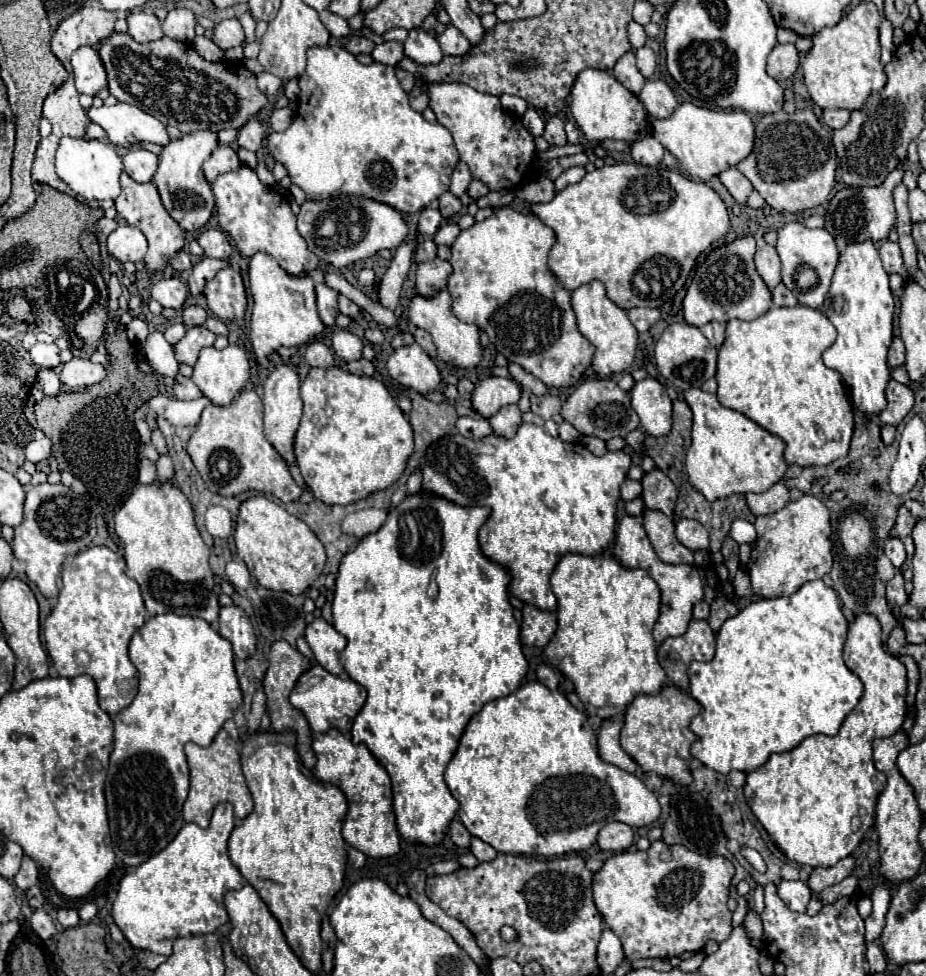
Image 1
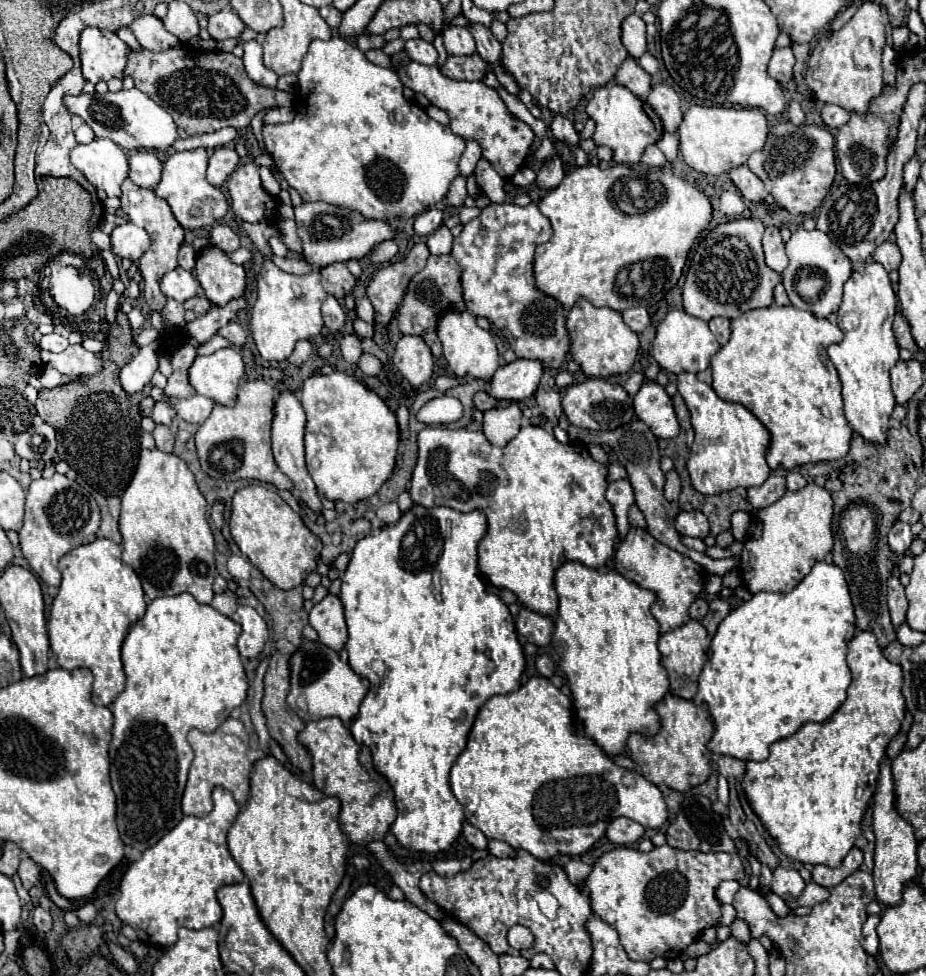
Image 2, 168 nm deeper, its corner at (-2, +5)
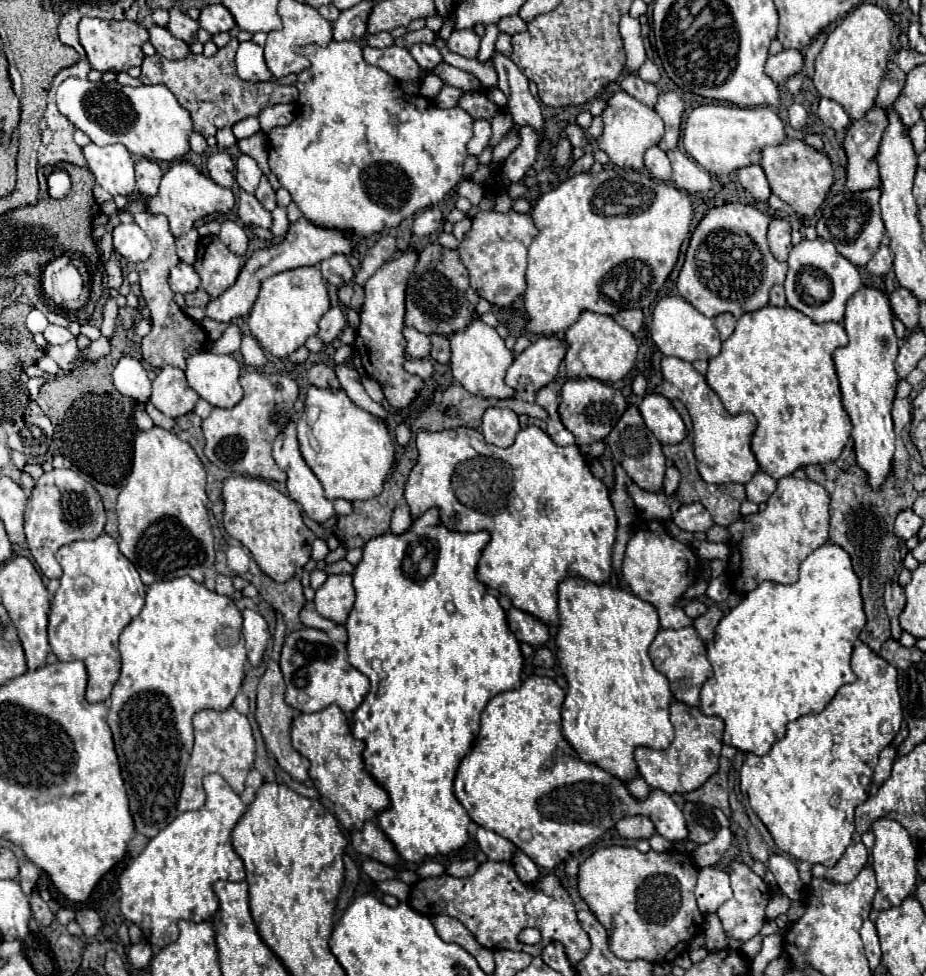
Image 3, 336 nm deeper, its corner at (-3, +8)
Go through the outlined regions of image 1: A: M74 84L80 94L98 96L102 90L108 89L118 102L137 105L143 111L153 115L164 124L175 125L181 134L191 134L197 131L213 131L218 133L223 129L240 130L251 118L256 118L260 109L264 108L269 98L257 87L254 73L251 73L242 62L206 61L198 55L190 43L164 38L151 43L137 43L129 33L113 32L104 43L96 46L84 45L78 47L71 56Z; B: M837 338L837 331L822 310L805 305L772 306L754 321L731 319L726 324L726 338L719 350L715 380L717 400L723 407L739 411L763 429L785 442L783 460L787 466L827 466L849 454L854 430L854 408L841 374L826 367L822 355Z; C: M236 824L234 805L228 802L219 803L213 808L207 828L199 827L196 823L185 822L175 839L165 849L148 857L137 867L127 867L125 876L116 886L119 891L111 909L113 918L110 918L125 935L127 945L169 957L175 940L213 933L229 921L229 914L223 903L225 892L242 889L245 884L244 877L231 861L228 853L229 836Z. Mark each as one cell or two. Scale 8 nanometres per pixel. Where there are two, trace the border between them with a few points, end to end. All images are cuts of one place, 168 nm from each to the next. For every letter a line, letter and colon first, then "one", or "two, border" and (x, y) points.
A: two, border (97, 47), (106, 72), (108, 88)
B: one
C: one

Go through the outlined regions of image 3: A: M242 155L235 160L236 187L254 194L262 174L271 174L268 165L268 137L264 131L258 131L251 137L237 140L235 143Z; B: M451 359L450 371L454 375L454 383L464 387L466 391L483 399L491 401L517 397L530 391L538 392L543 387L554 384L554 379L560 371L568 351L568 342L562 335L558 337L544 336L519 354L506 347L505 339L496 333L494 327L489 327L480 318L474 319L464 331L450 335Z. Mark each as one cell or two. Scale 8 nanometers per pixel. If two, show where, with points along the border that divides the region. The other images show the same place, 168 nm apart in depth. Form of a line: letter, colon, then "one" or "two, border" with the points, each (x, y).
A: two, border (242, 154), (247, 154), (262, 173)
B: two, border (515, 354), (513, 361), (505, 372), (504, 381), (518, 394)

